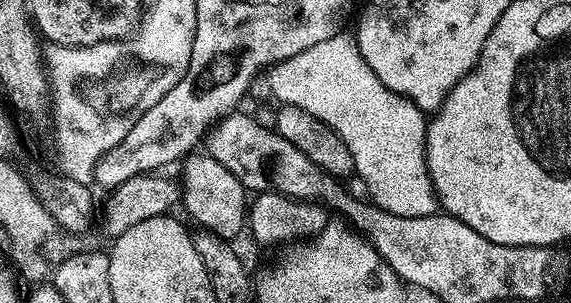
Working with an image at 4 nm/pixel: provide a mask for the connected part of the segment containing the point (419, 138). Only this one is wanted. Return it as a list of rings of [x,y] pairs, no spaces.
[[[339,33],[328,37],[328,41],[319,41],[312,49],[304,49],[304,53],[296,53],[296,57],[281,59],[269,68],[270,91],[279,100],[279,104],[304,109],[304,113],[312,113],[324,125],[331,127],[348,145],[348,153],[352,153],[352,161],[357,178],[362,178],[366,186],[369,202],[381,211],[396,213],[396,217],[424,217],[433,215],[439,210],[438,196],[430,181],[426,168],[426,124],[427,116],[413,101],[400,93],[388,89],[376,73],[364,61],[358,52],[358,41],[353,34]]]

